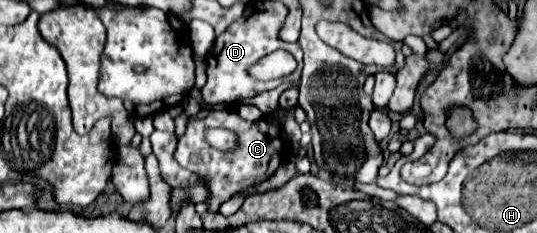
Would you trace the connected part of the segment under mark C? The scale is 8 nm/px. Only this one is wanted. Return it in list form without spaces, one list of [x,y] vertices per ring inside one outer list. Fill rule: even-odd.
[[[212,110],[208,118],[204,120],[188,120],[186,132],[182,138],[178,138],[178,146],[176,146],[176,162],[194,172],[196,176],[200,176],[204,180],[204,186],[208,190],[208,214],[216,214],[218,208],[240,188],[248,186],[248,184],[256,184],[262,182],[266,178],[270,178],[276,168],[284,162],[284,158],[290,154],[290,144],[288,144],[288,136],[284,136],[282,132],[282,148],[278,146],[278,138],[280,132],[274,130],[266,118],[258,120],[258,122],[246,122],[242,120],[236,112],[230,110]],[[210,128],[226,128],[230,132],[236,134],[236,148],[228,150],[228,152],[220,152],[216,148],[212,148],[206,140],[206,130]]]

